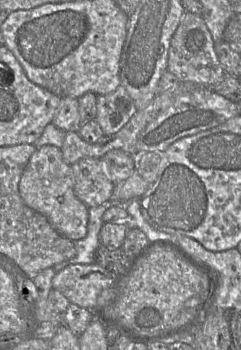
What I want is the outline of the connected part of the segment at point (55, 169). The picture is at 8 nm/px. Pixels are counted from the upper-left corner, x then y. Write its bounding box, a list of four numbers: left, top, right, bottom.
[19,145,88,242]

